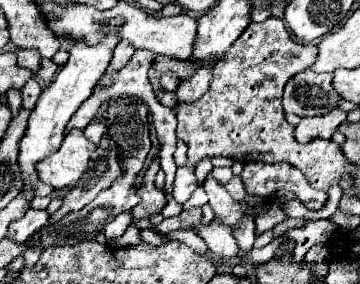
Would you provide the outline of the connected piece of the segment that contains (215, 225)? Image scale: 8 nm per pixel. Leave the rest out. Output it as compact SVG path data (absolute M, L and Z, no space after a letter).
M213 220L209 225L199 224L192 229L205 240L209 252L213 252L219 258L231 258L237 256L237 240L231 234L231 228L223 222Z

